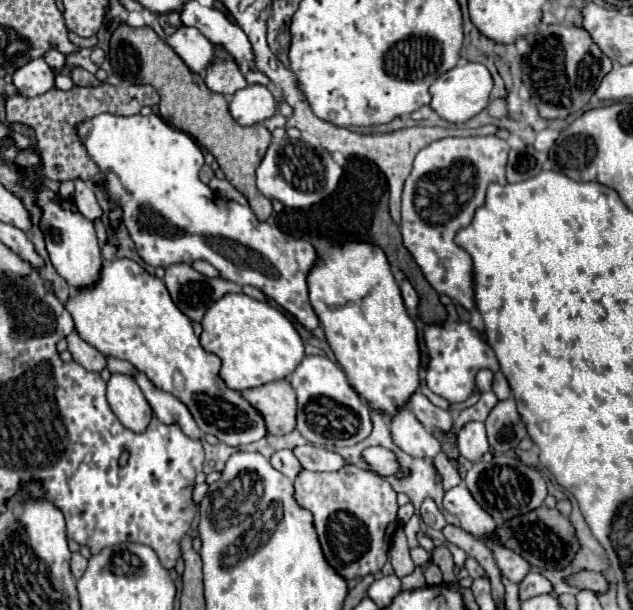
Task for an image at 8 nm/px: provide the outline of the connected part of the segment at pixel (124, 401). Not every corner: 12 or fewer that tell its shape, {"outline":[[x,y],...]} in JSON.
{"outline":[[111,374],[107,402],[131,432],[153,418],[131,376]]}

